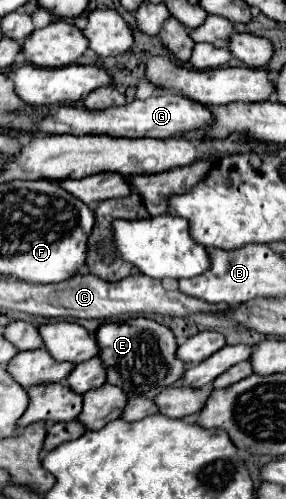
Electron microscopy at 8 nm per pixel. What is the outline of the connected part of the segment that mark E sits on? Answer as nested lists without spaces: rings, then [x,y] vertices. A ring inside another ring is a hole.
[[[148,318],[102,324],[96,332],[96,342],[100,344],[100,358],[106,366],[106,382],[122,388],[128,396],[154,398],[164,388],[176,384],[188,368],[188,364],[176,356],[178,344],[172,330]]]

